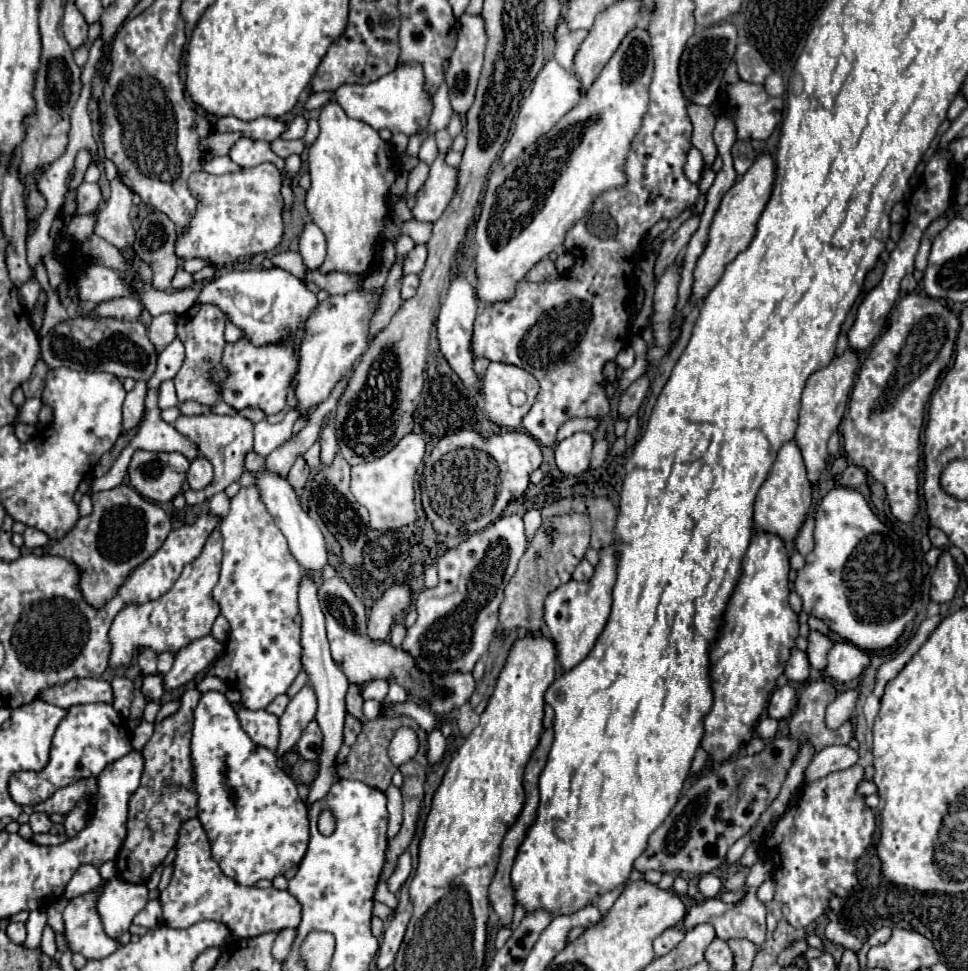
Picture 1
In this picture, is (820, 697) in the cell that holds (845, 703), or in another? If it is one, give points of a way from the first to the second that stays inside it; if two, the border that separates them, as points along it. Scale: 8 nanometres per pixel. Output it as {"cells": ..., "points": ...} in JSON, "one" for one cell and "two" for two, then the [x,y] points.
{"cells":"two","points":[[839,691],[837,698],[827,707],[825,723],[829,729],[837,730],[847,721],[852,721]]}

